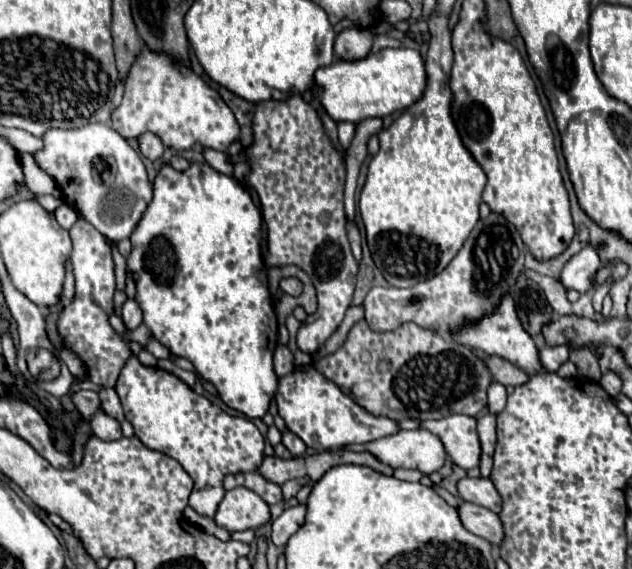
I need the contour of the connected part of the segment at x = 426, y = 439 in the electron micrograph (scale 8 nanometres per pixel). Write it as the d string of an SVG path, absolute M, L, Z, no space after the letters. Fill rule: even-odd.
M425 428L399 430L399 432L391 434L391 436L373 440L369 444L353 444L343 449L355 452L365 452L367 450L367 452L373 452L373 456L377 456L383 464L389 464L391 468L413 468L413 470L419 470L423 474L437 472L445 464L445 458L447 458L447 452L445 452L445 446L443 446L441 438L435 436L435 434L431 434Z

